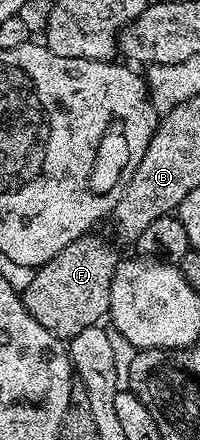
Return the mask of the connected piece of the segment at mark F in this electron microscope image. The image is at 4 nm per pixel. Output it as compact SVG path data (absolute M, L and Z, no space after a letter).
M86 235L75 239L46 265L37 266L31 283L23 290L27 311L51 335L68 339L98 324L109 312L111 279L117 270L119 254L101 237Z

